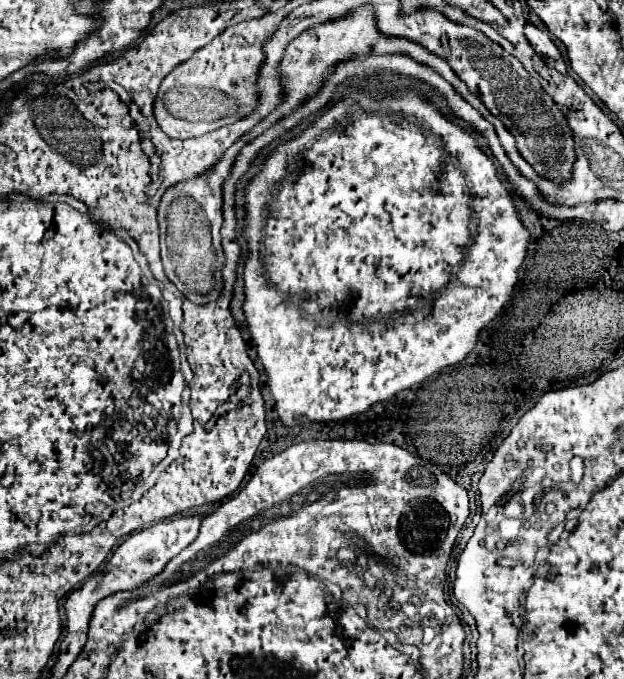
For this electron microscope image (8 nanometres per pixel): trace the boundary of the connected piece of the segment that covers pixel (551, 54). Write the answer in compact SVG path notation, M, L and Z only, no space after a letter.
M526 24L524 34L526 34L526 38L530 40L530 44L534 46L536 54L538 54L550 68L556 68L558 72L568 74L568 72L566 72L566 62L564 62L560 50L556 48L556 44L550 40L550 36L548 36L544 30L536 28L534 24Z

